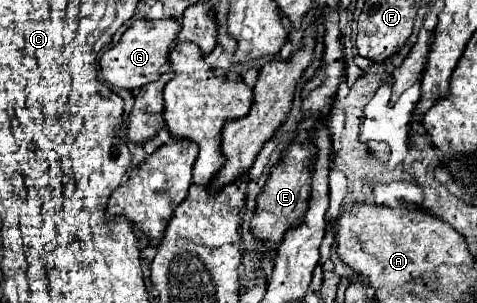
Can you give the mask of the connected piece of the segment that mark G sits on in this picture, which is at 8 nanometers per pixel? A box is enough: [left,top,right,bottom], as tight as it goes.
[101,19,179,89]

